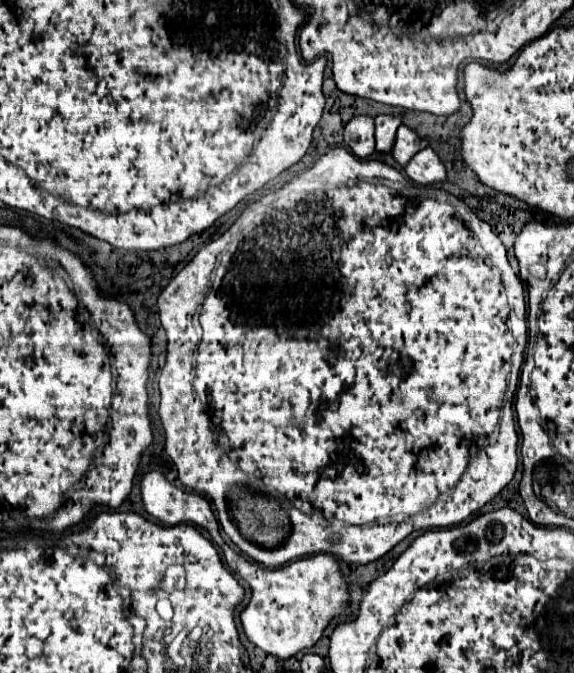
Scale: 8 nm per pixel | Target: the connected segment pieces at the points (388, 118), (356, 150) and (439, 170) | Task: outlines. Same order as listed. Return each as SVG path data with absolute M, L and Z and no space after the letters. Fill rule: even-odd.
M378 115L376 117L376 151L392 149L398 127L400 127L400 119L394 115Z
M358 115L346 123L344 143L354 155L368 157L374 153L374 119L370 115Z
M432 147L418 151L404 169L406 169L406 175L418 185L432 185L446 179L446 169L438 159L438 155L432 151Z

